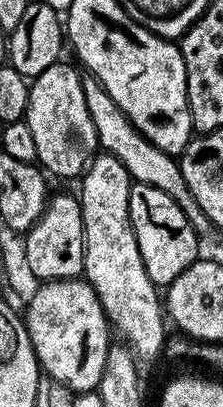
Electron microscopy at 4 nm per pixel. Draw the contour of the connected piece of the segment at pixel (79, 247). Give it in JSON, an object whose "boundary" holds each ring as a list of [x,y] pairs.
{"boundary":[[[74,192],[59,193],[50,198],[43,214],[37,219],[32,229],[27,230],[25,236],[25,252],[29,258],[29,268],[33,275],[39,277],[40,282],[49,281],[70,281],[78,278],[83,271],[83,220],[81,219],[82,207],[79,205],[79,198]]]}

